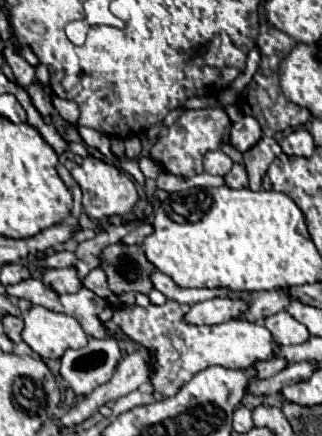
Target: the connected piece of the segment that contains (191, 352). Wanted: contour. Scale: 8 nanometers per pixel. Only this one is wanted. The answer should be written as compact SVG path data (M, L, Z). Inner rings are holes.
M168 300L162 306L150 304L146 308L140 308L136 304L132 306L122 306L114 312L114 318L108 324L108 328L112 332L122 330L124 336L128 336L130 340L138 342L142 348L148 348L154 352L154 376L152 376L152 384L154 390L158 394L162 394L164 398L174 396L186 382L190 382L190 378L210 366L224 366L224 368L232 368L232 370L240 370L246 366L256 364L262 358L270 358L276 352L276 344L270 338L270 332L258 324L258 322L246 322L246 320L228 320L222 324L214 324L214 326L190 326L186 322L182 322L182 314L186 314L190 306L178 306L178 302ZM172 336L176 336L178 340L182 340L182 348L176 348L172 342ZM172 368L176 370L176 378L170 380L170 372Z

